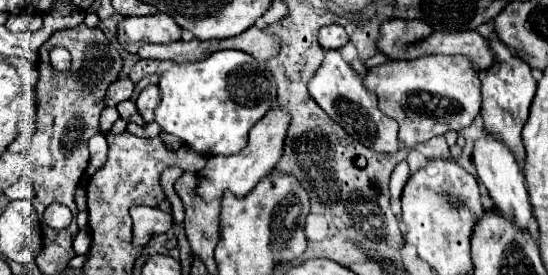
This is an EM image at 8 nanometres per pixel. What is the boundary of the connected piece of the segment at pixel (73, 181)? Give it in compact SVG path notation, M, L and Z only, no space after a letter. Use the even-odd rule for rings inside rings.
M78 24L76 28L60 30L50 36L40 48L40 82L38 82L38 130L32 138L32 146L28 150L30 156L30 172L34 184L32 204L42 220L44 210L52 204L66 204L72 214L78 214L74 194L84 174L90 154L88 140L100 132L100 112L104 110L106 90L122 72L122 56L112 46L112 42L104 36L100 28L88 28L86 24ZM54 46L62 46L72 54L72 66L68 72L58 72L50 64L48 52Z

